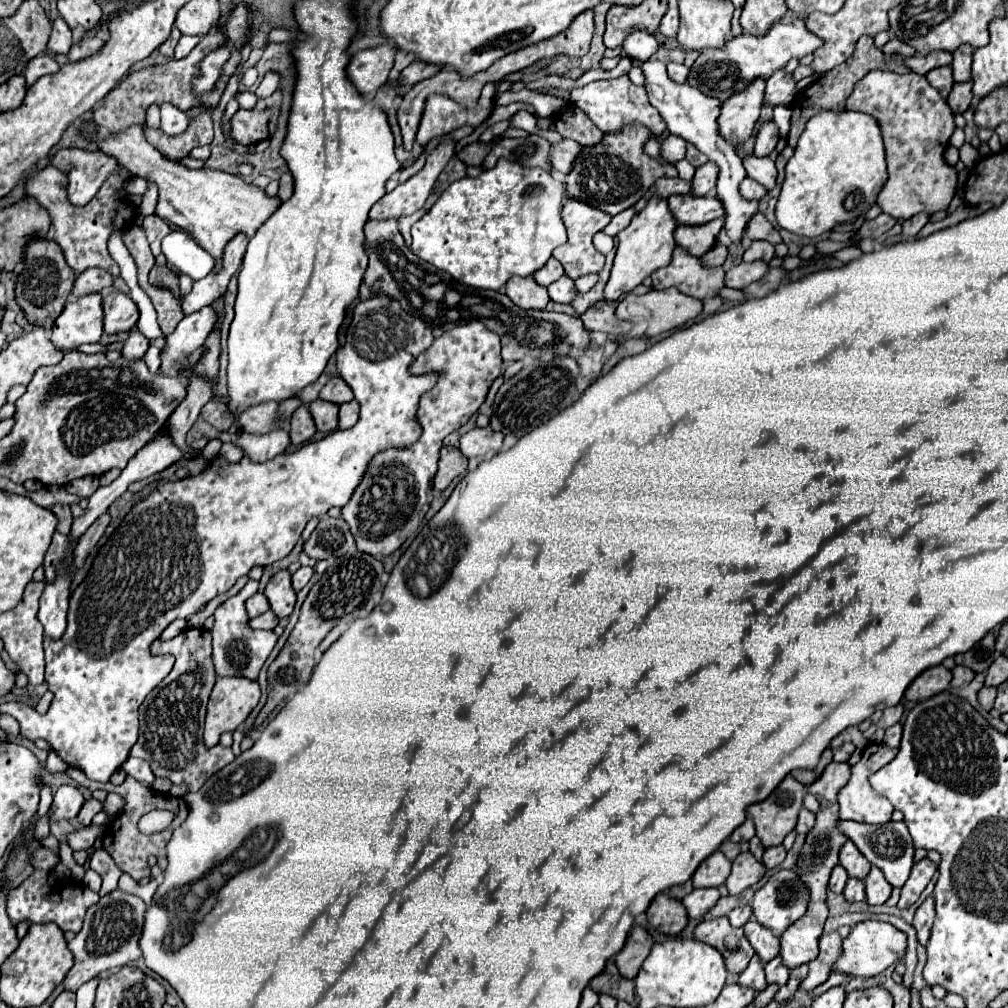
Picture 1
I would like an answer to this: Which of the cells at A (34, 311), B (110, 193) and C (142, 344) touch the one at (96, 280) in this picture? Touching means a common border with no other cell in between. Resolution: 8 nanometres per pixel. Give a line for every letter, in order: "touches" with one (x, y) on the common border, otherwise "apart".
A: touches (74, 284)
B: touches (98, 267)
C: apart

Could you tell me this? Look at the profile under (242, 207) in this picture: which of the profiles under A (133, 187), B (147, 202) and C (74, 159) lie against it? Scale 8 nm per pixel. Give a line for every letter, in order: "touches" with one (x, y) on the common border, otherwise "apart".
A: touches (140, 177)
B: touches (158, 193)
C: touches (117, 160)

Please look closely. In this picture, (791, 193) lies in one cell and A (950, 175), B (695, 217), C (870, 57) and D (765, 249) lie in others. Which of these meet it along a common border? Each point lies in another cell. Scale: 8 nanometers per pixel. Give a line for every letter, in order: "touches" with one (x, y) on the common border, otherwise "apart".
A: touches (882, 141)
B: apart
C: touches (812, 117)
D: apart

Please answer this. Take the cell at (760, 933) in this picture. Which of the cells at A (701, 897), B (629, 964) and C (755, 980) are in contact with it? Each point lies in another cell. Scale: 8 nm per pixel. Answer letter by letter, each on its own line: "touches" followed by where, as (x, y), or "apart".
A: apart
B: apart
C: touches (759, 958)

